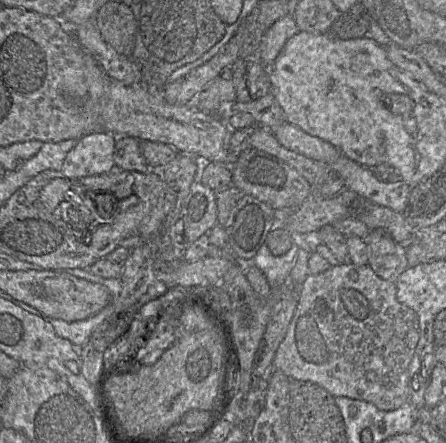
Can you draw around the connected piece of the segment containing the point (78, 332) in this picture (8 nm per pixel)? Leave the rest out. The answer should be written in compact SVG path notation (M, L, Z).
M113 303L107 304L99 313L79 321L67 322L61 319L51 318L42 313L43 320L50 323L56 334L67 339L74 347L80 348L91 334L114 312Z

